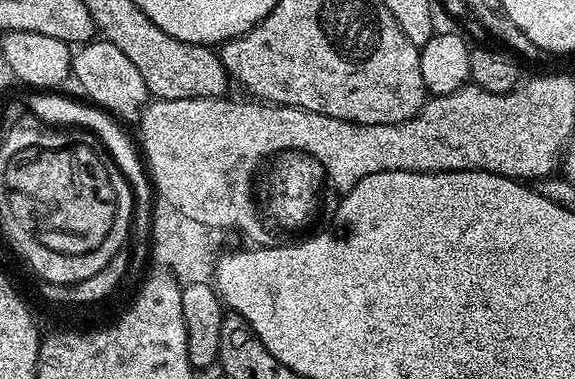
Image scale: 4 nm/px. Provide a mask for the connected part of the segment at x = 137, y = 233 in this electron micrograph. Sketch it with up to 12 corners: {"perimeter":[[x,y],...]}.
{"perimeter":[[31,92],[28,115],[98,135],[131,185],[130,245],[146,255],[153,186],[136,147],[94,105]]}

